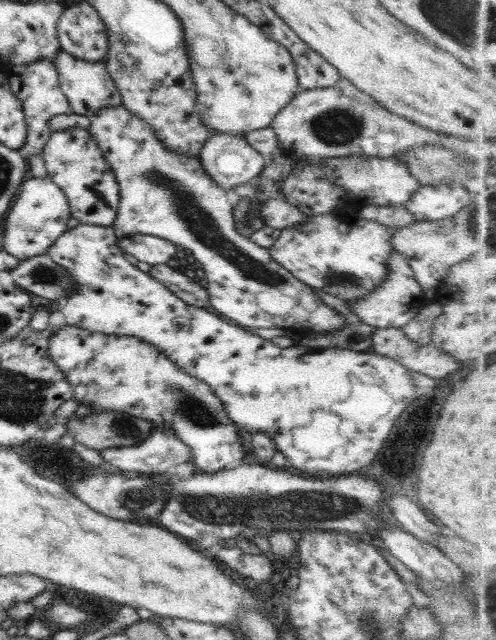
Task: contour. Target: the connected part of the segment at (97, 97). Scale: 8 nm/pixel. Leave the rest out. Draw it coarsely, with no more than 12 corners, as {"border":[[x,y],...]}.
{"border":[[61,49],[52,60],[72,113],[121,104],[103,62]]}

